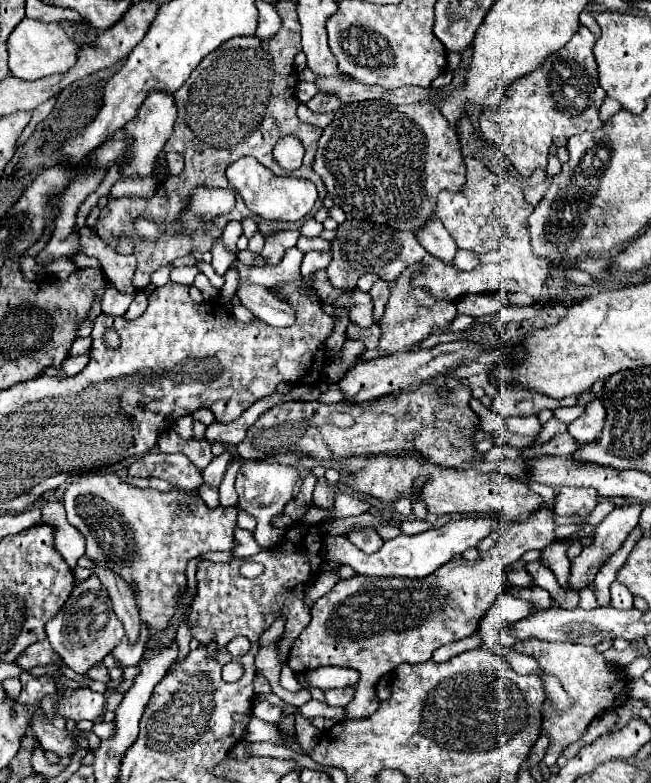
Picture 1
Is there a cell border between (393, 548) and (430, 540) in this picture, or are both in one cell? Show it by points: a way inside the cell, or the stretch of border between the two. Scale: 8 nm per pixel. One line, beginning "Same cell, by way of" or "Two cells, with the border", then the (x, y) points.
Same cell, by way of (394, 544)

